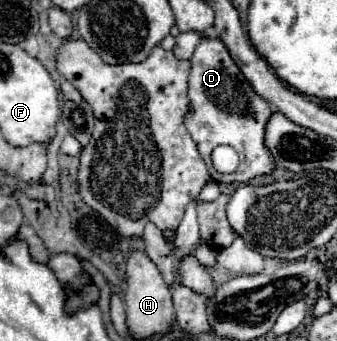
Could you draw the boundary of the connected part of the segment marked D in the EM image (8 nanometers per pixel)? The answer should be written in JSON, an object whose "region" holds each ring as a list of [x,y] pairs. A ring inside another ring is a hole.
{"region":[[[203,38],[191,56],[189,74],[189,112],[185,126],[197,144],[201,158],[209,164],[209,174],[217,182],[249,182],[251,178],[271,174],[275,162],[271,150],[265,146],[265,126],[273,114],[271,104],[253,92],[251,84],[231,60],[225,44],[219,38]],[[219,144],[229,144],[239,154],[239,168],[231,174],[219,174],[211,166],[211,150]]]}

